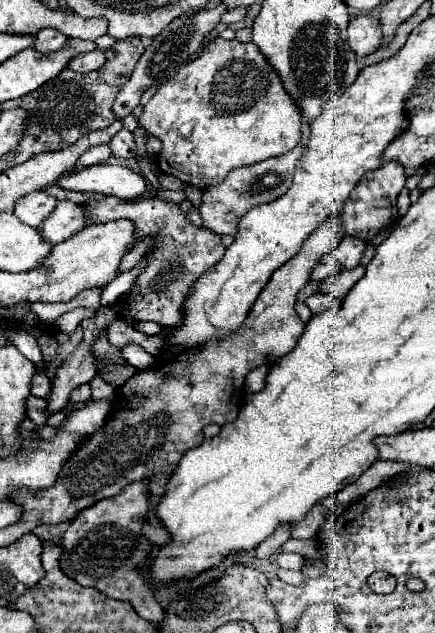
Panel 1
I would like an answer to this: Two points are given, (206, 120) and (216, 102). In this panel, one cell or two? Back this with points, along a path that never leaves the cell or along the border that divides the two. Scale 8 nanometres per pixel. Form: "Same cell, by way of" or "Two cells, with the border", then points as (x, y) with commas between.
Same cell, by way of (202, 118)

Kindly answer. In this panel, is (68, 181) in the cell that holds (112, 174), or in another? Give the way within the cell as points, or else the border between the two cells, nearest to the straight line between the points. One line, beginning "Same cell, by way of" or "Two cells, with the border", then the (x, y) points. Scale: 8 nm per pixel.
Same cell, by way of (90, 176)

